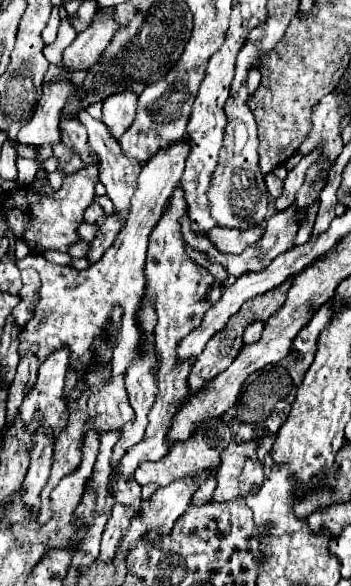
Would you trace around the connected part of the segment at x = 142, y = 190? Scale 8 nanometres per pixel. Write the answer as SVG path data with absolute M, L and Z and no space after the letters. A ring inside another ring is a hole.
M187 140L179 142L179 146L175 146L175 150L167 150L167 154L157 154L155 158L151 158L151 162L147 162L147 166L141 168L139 174L139 184L137 190L131 198L131 214L123 226L123 230L119 232L119 236L115 238L115 242L111 244L111 248L103 254L103 258L89 266L87 270L73 270L71 266L59 266L59 264L51 264L47 262L41 254L29 254L25 260L17 260L20 270L35 268L41 276L41 300L35 308L33 318L23 326L21 330L21 354L25 354L33 344L39 344L39 360L43 360L43 356L51 354L53 350L61 348L61 346L69 346L71 348L71 364L79 370L87 368L93 362L93 354L89 350L91 346L91 338L105 334L109 330L109 322L107 322L107 314L111 312L111 306L115 302L119 302L125 310L123 314L123 326L121 330L135 330L137 328L137 318L135 314L139 312L141 306L141 298L145 294L145 274L143 274L143 266L145 266L145 252L147 252L147 240L149 234L153 230L153 226L157 224L157 220L163 216L163 206L165 202L171 198L173 190L177 188L183 168L185 168L185 158L187 158Z

